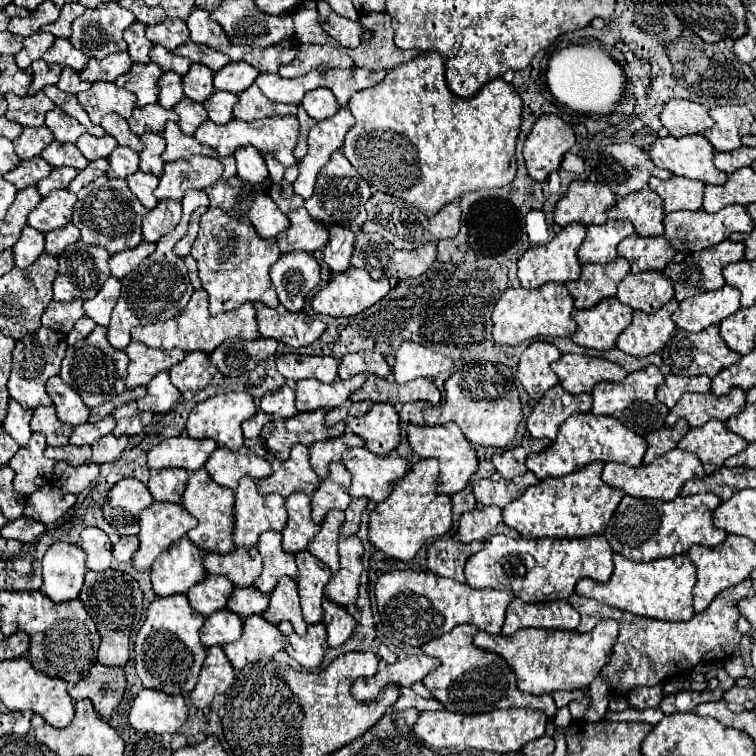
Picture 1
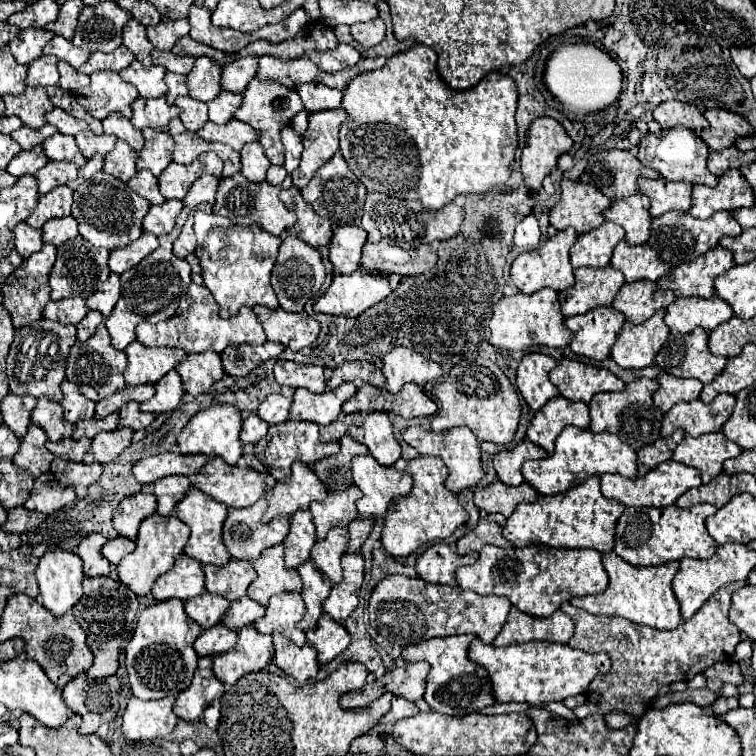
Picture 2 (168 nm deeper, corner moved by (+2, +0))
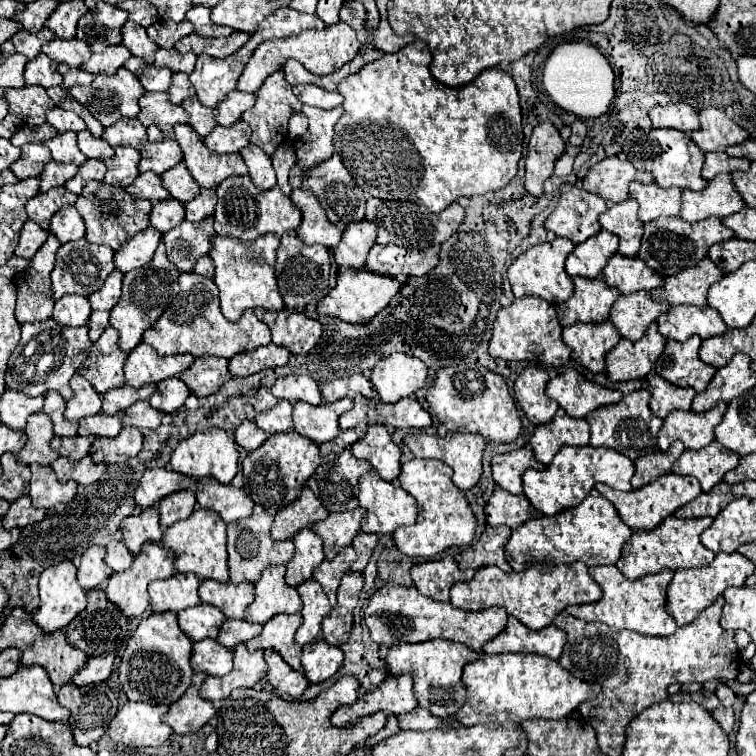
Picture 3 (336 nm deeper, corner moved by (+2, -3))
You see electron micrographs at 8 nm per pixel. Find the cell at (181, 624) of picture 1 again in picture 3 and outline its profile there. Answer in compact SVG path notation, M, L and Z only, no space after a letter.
M172 613L150 615L140 621L132 633L126 651L120 661L120 685L130 701L144 701L154 705L170 705L180 699L194 675L190 667L192 641L178 627L178 619Z

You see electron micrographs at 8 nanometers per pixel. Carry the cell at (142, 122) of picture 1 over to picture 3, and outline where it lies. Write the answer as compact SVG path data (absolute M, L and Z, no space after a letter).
M146 91L140 99L140 113L138 119L148 127L156 125L164 131L166 137L174 135L174 125L188 123L188 113L180 107L170 103L168 93L150 93Z

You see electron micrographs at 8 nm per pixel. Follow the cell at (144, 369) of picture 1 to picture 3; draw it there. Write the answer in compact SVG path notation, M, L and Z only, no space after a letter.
M140 343L126 359L124 375L130 387L142 387L146 383L158 383L168 377L180 377L184 369L194 363L192 355L168 355L160 357L154 347Z

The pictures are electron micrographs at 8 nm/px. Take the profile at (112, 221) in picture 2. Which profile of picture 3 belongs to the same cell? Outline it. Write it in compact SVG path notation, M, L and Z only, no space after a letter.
M90 181L76 201L78 213L86 221L86 241L96 245L108 245L114 251L124 245L134 233L146 229L150 225L150 209L152 203L146 199L132 199L122 187L110 187L106 183Z

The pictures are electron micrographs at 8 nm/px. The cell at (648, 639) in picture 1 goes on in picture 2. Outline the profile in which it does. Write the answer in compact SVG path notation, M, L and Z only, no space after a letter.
M746 582L722 586L706 600L698 614L694 614L690 620L684 620L676 630L670 632L630 624L630 620L622 620L618 616L596 616L584 612L582 608L574 608L568 602L562 604L560 610L566 612L576 624L576 632L568 644L584 652L604 650L612 660L610 672L592 680L588 688L588 700L598 704L602 714L608 710L620 710L632 714L638 720L648 710L662 686L680 680L686 682L692 676L704 672L708 666L730 660L734 656L736 644L740 642L740 630L728 620L730 596L742 586L746 586Z

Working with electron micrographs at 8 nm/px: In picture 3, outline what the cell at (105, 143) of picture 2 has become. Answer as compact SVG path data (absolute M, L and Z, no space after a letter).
M90 131L78 133L78 147L80 147L80 151L88 159L100 159L100 161L104 161L104 159L114 157L114 149L104 139L94 139L90 135Z

